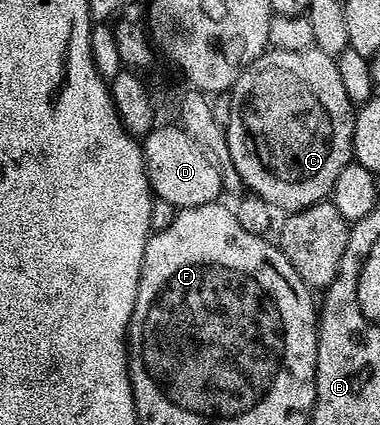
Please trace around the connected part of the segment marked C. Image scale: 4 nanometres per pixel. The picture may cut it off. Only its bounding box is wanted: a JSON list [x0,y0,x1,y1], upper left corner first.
[225,48,355,213]

